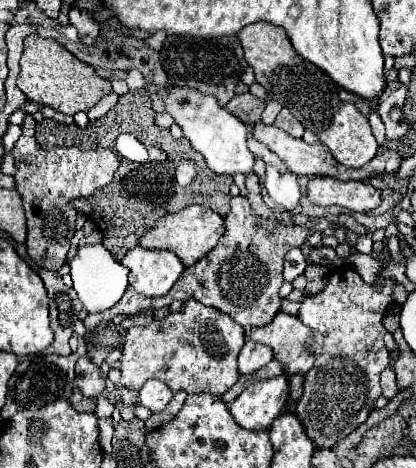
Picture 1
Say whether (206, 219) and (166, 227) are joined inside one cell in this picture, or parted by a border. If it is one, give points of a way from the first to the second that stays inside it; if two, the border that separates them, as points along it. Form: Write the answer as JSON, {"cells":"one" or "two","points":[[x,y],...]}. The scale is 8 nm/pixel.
{"cells":"one","points":[[200,232],[176,230]]}

